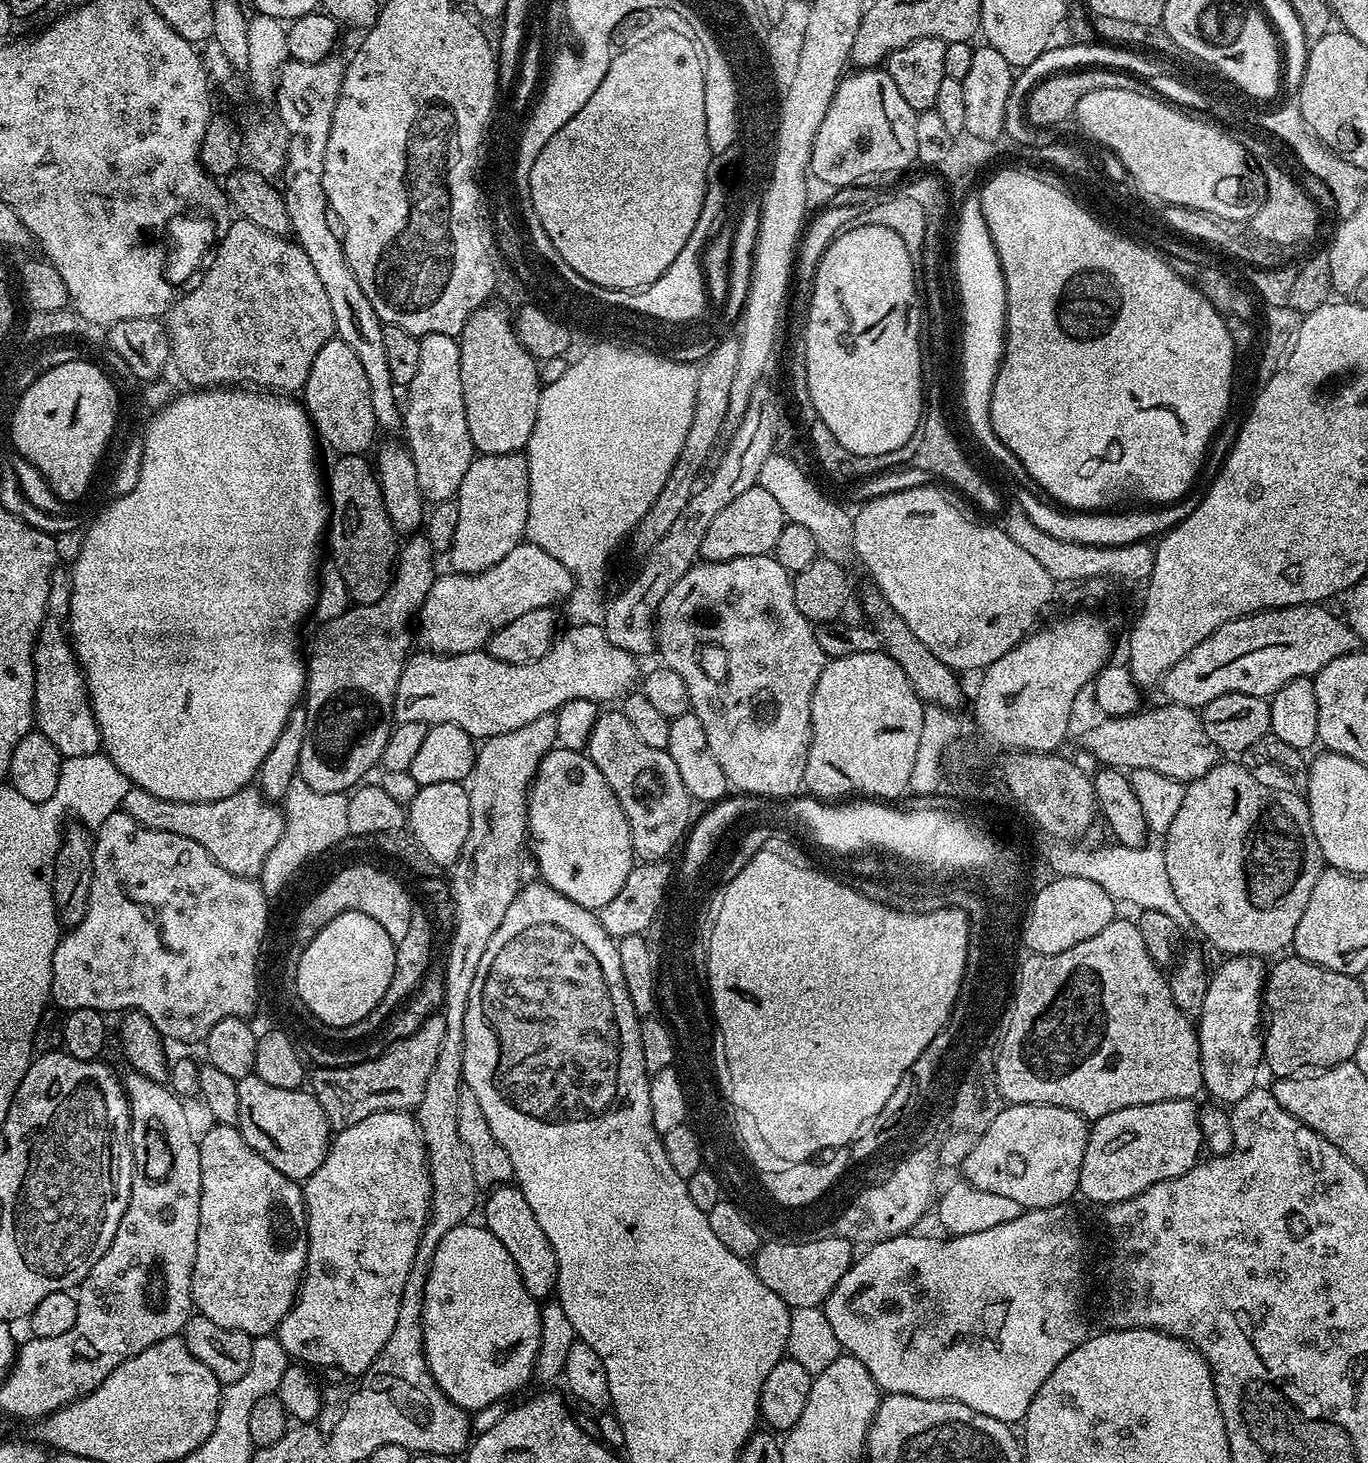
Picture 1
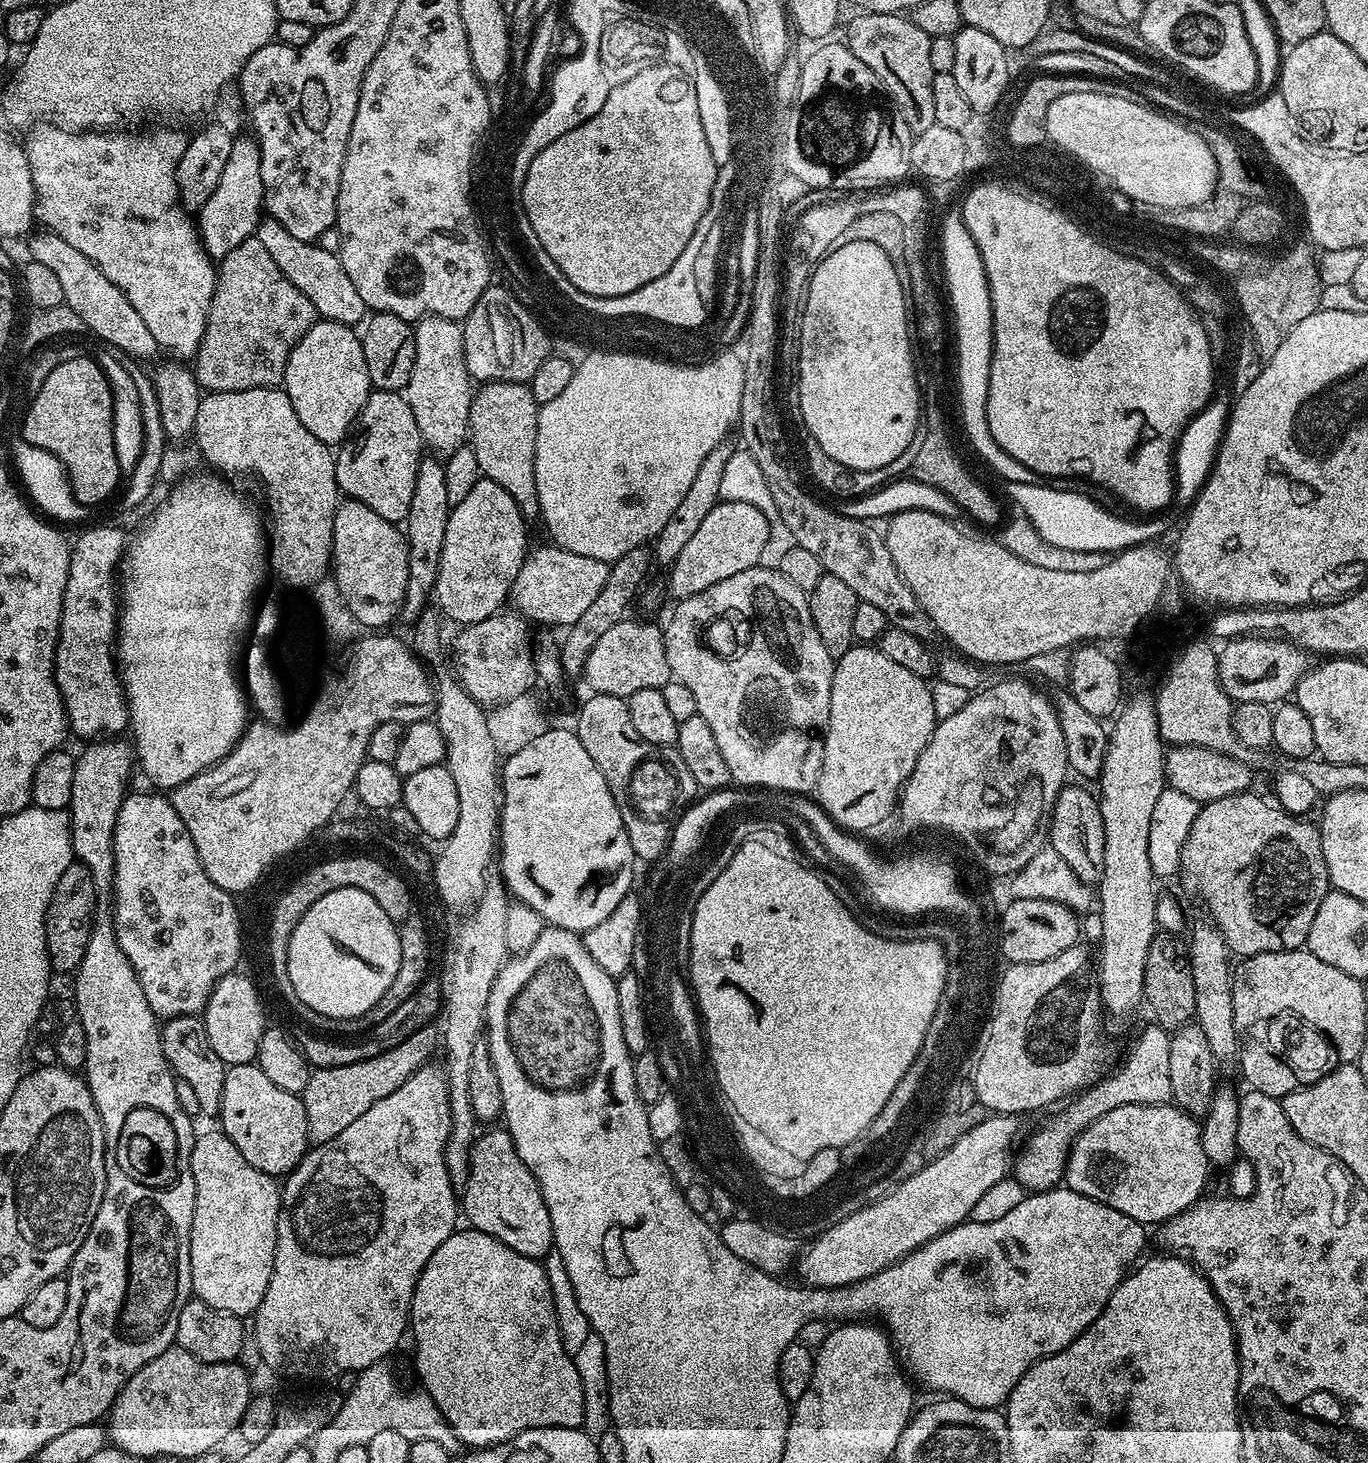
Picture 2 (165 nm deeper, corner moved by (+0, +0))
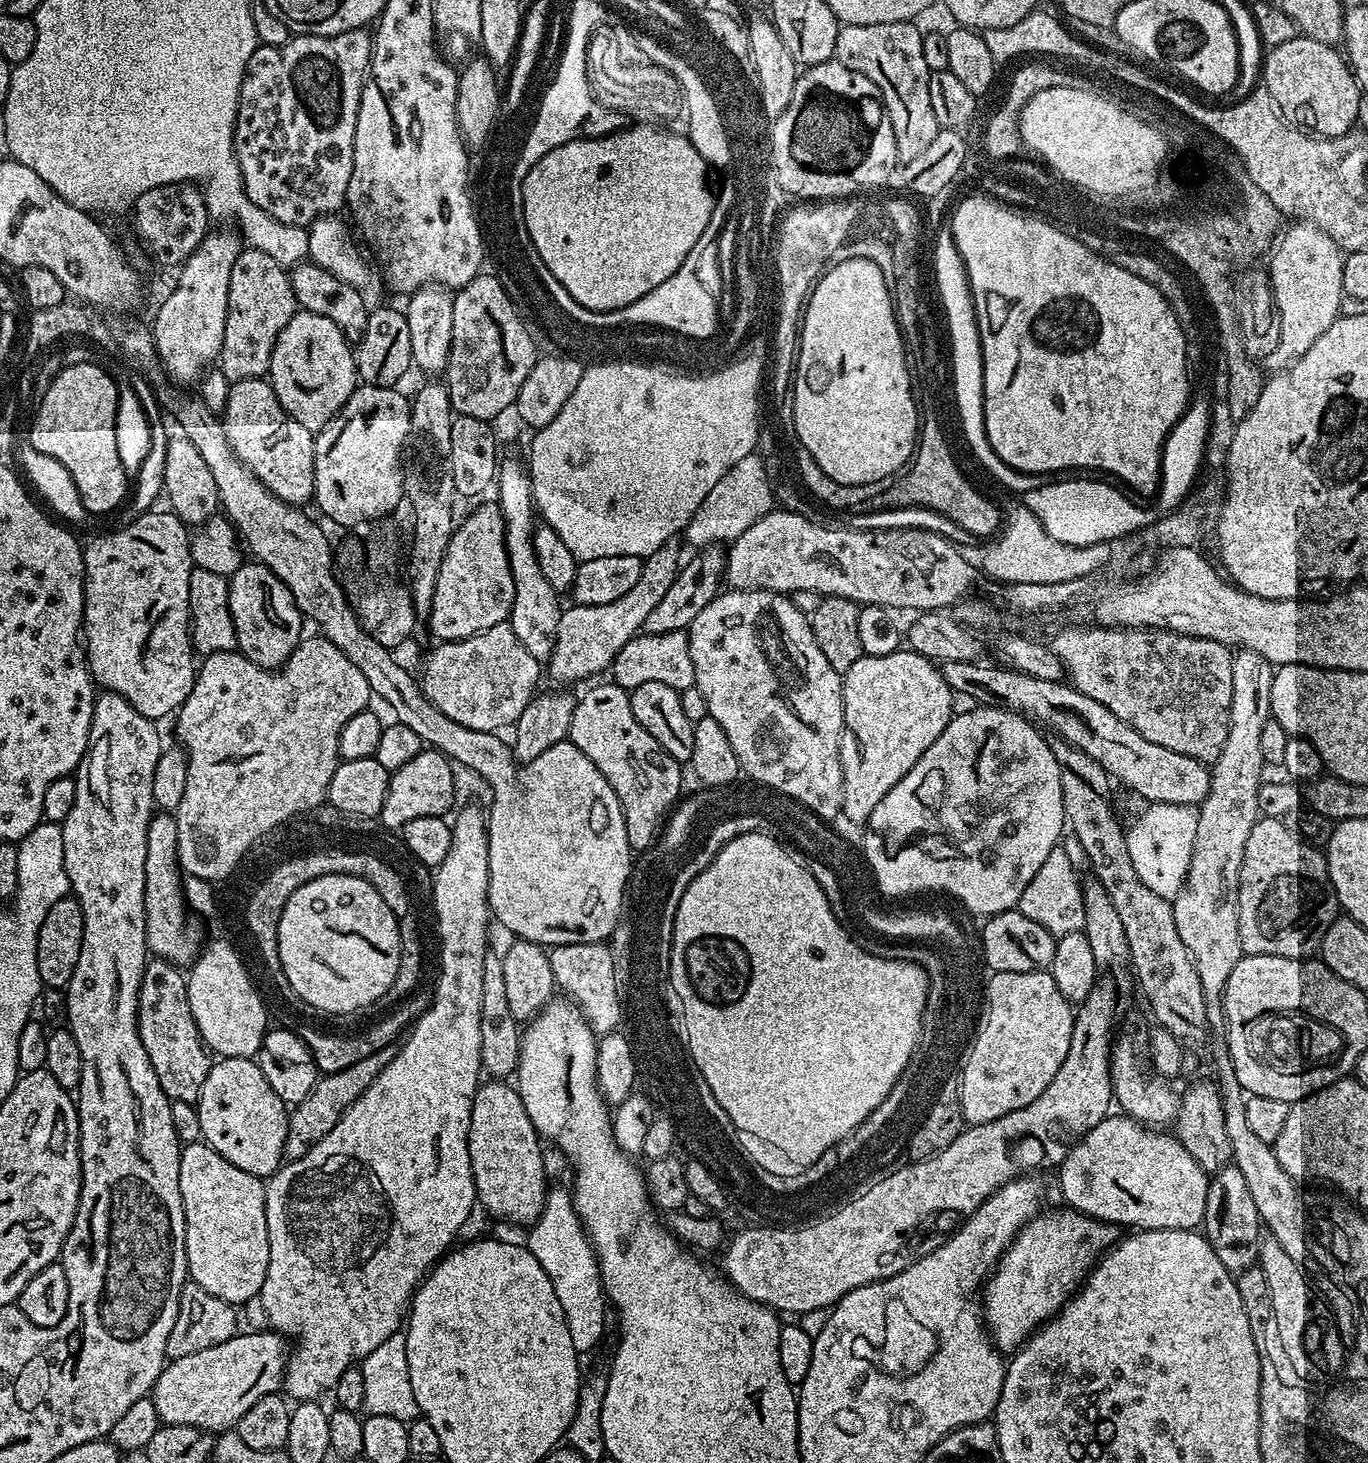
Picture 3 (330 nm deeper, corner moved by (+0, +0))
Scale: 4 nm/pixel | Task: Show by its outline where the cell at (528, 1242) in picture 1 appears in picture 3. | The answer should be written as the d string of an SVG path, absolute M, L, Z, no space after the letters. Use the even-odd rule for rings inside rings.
M492 1078L481 1083L474 1094L468 1127L470 1166L479 1207L496 1220L531 1226L542 1214L550 1185L544 1181L542 1138L536 1133L520 1093L511 1083Z

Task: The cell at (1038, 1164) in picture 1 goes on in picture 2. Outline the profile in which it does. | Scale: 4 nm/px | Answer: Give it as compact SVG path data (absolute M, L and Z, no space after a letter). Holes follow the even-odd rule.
M1155 1022L1149 1024L1149 1028L1144 1028L1137 1034L1124 1065L1117 1072L1110 1072L1083 1089L1076 1098L1080 1100L1073 1099L1061 1116L1054 1117L1045 1128L1038 1129L1029 1140L1027 1137L1023 1141L1022 1147L1014 1156L1014 1179L1029 1193L1045 1192L1064 1180L1064 1169L1068 1167L1072 1143L1089 1124L1102 1118L1102 1114L1110 1114L1110 1110L1118 1110L1118 1106L1127 1104L1167 1104L1172 1100L1170 1032Z

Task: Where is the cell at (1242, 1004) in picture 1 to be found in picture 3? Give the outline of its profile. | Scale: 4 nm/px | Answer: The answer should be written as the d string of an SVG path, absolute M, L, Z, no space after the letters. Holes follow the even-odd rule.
M1229 1166L1215 1173L1209 1179L1206 1190L1206 1214L1202 1234L1218 1254L1218 1262L1222 1262L1222 1266L1226 1266L1226 1270L1233 1274L1257 1267L1262 1255L1260 1232L1262 1236L1258 1206L1254 1206L1254 1197L1246 1186L1242 1170Z

